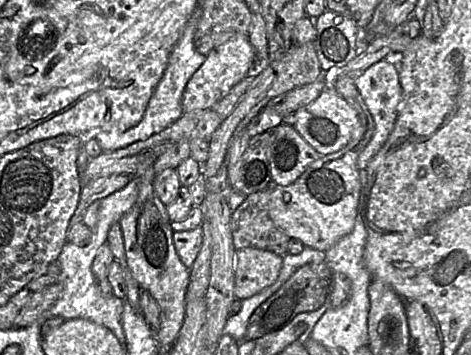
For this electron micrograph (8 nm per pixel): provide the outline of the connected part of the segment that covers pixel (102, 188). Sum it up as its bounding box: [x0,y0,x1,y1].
[69,174,133,227]

